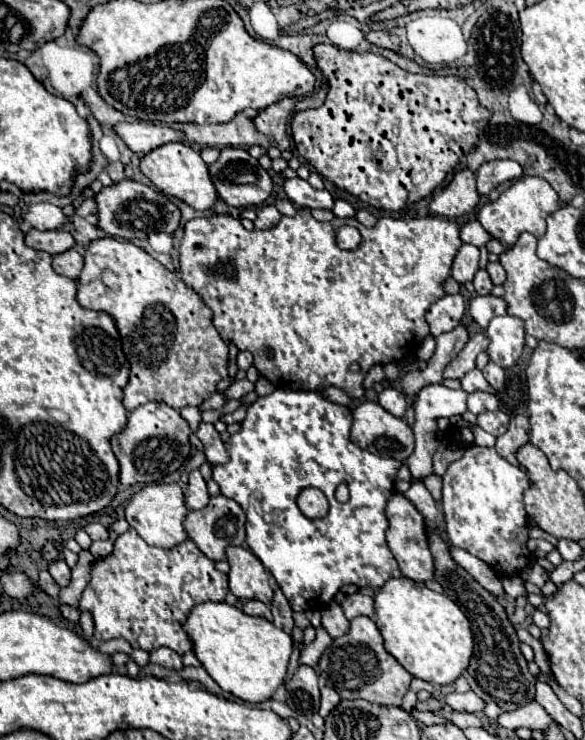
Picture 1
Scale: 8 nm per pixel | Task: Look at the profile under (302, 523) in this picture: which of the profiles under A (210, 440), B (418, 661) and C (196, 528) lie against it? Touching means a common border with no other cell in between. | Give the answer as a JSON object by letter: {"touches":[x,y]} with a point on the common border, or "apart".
{"A":{"touches":[226,453]},"B":{"touches":[388,579]},"C":{"touches":[244,513]}}

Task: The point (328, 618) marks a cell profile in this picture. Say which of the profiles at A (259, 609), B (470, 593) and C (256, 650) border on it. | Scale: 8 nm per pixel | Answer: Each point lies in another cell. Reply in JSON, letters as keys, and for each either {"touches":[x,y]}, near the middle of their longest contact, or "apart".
{"A":"apart","B":"apart","C":"apart"}

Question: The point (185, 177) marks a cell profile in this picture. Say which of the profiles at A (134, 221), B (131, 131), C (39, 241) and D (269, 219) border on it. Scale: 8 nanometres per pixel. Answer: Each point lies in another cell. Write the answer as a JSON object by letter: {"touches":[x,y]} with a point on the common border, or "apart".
{"A":{"touches":[159,191]},"B":{"touches":[161,145]},"C":"apart","D":"apart"}

